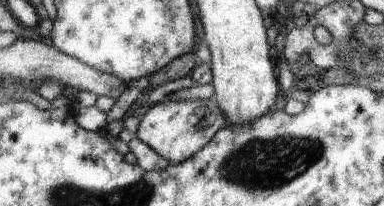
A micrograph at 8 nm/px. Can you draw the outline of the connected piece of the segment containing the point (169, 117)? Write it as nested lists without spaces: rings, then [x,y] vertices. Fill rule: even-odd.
[[[213,97],[208,100],[157,102],[139,120],[135,136],[173,165],[181,164],[197,154],[213,140],[219,130],[229,125],[225,112],[219,108]]]

